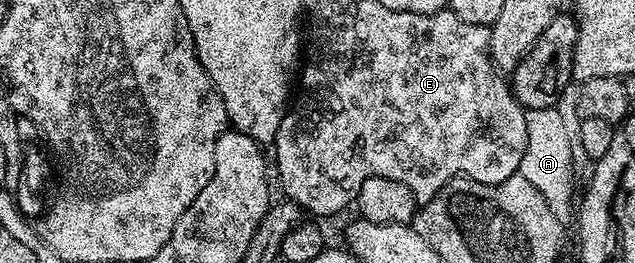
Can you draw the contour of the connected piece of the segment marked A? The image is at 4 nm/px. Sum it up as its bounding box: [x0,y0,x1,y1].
[518,106,576,224]

